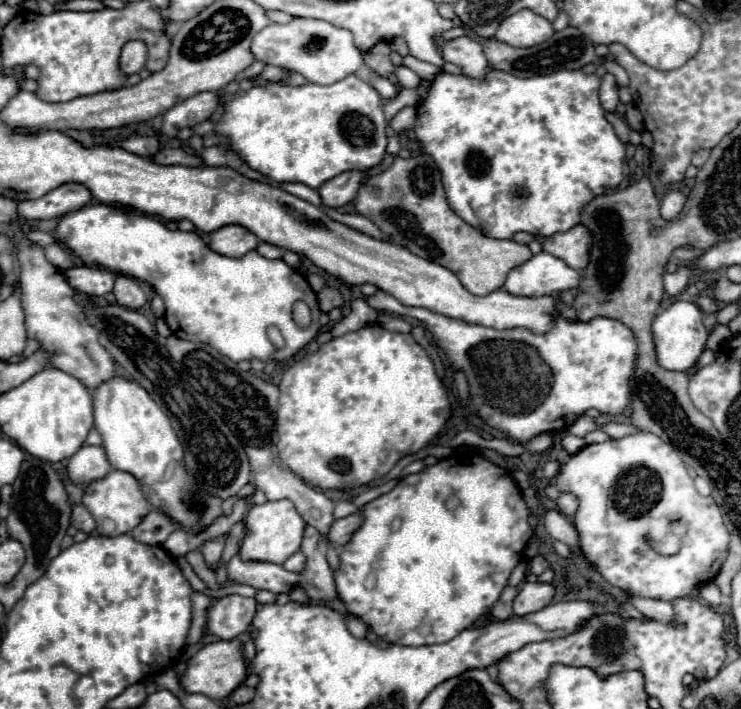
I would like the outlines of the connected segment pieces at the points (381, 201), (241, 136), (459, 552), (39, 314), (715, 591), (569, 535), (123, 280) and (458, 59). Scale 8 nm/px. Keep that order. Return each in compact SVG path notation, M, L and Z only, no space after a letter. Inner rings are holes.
M397 156L389 170L373 176L367 184L363 184L359 188L353 204L355 204L355 210L361 216L369 218L395 244L407 246L413 254L449 268L451 272L455 272L459 276L461 284L469 292L475 292L479 296L485 296L485 294L491 294L493 290L499 290L505 284L505 278L507 278L509 270L513 270L515 266L527 262L533 256L531 250L525 244L519 244L519 242L513 242L513 240L495 240L495 238L489 238L489 236L481 234L477 228L465 224L447 206L441 176L439 176L439 170L437 170L437 166L431 158L399 158ZM393 192L401 192L401 198L395 198Z
M347 76L331 86L303 84L303 86L285 86L269 84L265 88L253 86L247 92L229 96L221 100L225 114L221 122L205 122L205 132L219 132L231 138L231 146L253 170L273 178L275 182L301 182L309 188L319 188L323 182L349 172L359 170L367 172L381 164L387 152L387 120L383 114L381 96L377 90L357 78Z
M477 456L471 462L455 462L453 458L439 460L435 466L429 466L427 470L423 470L419 474L405 476L403 480L399 480L399 484L391 492L381 494L379 498L371 500L369 504L359 508L359 512L363 516L363 524L353 532L351 540L341 548L341 554L339 554L341 564L335 570L337 594L339 594L339 600L347 606L347 610L351 614L355 614L357 618L361 618L367 624L367 628L373 628L373 632L379 638L383 638L389 644L401 644L401 646L443 644L443 642L451 640L453 636L457 636L461 630L473 626L485 612L491 612L493 604L499 600L503 588L507 586L511 570L523 560L525 548L533 534L533 530L529 526L529 510L523 502L519 486L515 484L515 480L511 478L511 474L505 468L493 464L491 460L487 460L483 456Z
M17 236L17 260L21 264L21 302L25 308L25 326L29 338L41 340L41 348L51 354L51 366L79 378L87 388L115 376L115 360L99 346L97 330L85 322L83 308L75 302L75 290L63 280L59 268L47 262L43 248L27 236Z
M707 582L707 584L703 584L701 586L701 594L699 594L707 604L711 604L711 606L719 606L721 602L723 602L723 594L721 594L721 590L713 584L713 582Z
M547 510L545 516L543 516L543 526L547 530L547 534L553 538L553 540L561 540L565 542L571 550L575 550L579 546L579 540L577 540L577 530L573 528L573 524L557 510Z
M119 276L115 280L113 294L117 298L117 304L131 308L131 310L139 310L147 302L147 296L141 290L139 282L135 278L129 278L129 276Z
M461 36L461 38L447 40L441 46L441 54L443 54L445 62L459 64L463 68L465 76L481 78L489 70L489 64L487 64L487 58L483 54L483 48L473 38Z

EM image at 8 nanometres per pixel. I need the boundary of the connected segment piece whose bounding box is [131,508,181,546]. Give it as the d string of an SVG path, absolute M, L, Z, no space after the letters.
M153 508L153 510L143 518L143 522L141 522L137 528L133 528L131 536L137 538L137 540L143 542L143 544L153 544L153 546L157 546L157 544L163 544L163 542L167 540L167 536L169 536L171 532L179 530L179 528L181 528L179 522L171 520L165 512Z

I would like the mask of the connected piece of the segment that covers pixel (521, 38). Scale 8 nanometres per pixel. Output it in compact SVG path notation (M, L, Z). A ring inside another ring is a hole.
M519 10L513 16L505 18L495 34L497 40L519 48L541 44L551 36L553 36L551 22L531 10Z

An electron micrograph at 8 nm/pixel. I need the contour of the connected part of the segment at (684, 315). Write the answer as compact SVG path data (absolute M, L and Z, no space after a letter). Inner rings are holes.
M677 300L665 308L653 320L653 342L657 352L657 362L665 370L689 370L707 346L707 328L703 326L703 312L695 302Z

